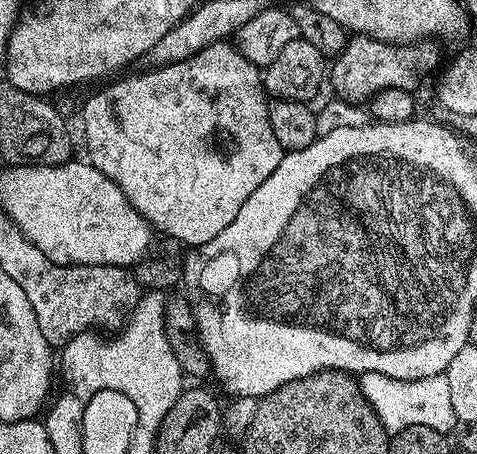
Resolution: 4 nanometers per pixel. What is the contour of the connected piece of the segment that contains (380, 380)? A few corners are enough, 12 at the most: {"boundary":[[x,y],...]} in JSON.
{"boundary":[[364,371],[361,396],[390,435],[456,426],[440,375],[391,379]]}

